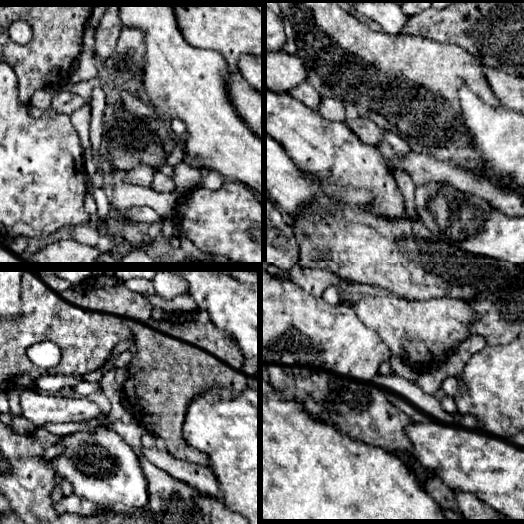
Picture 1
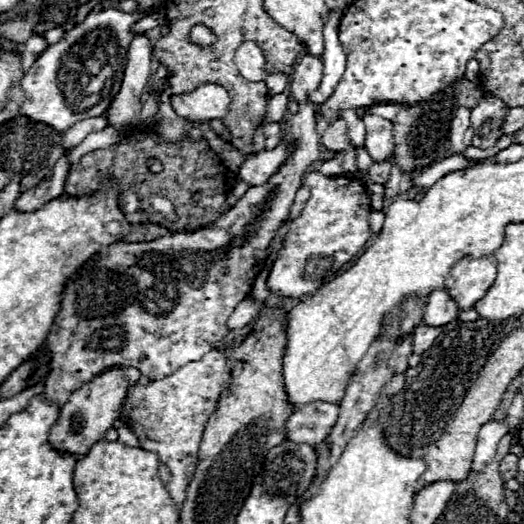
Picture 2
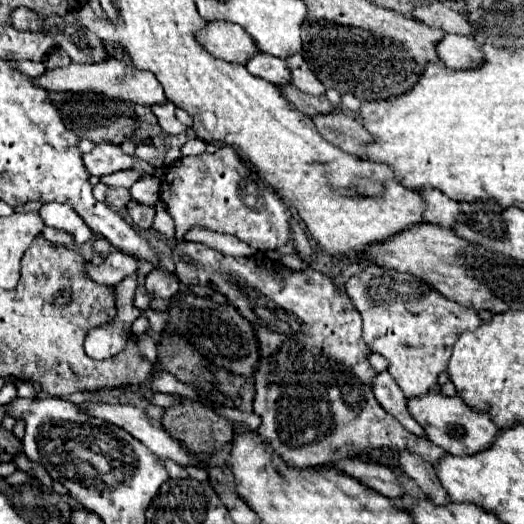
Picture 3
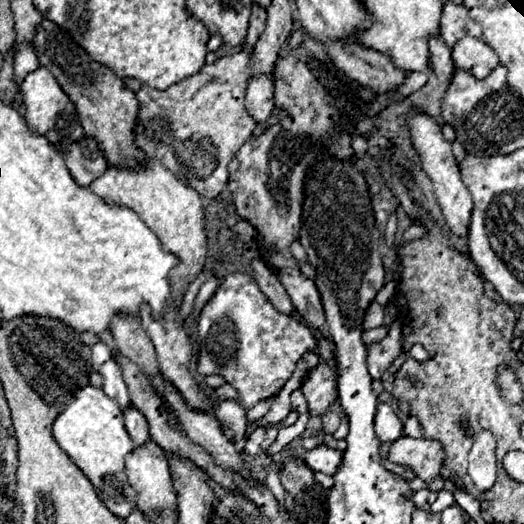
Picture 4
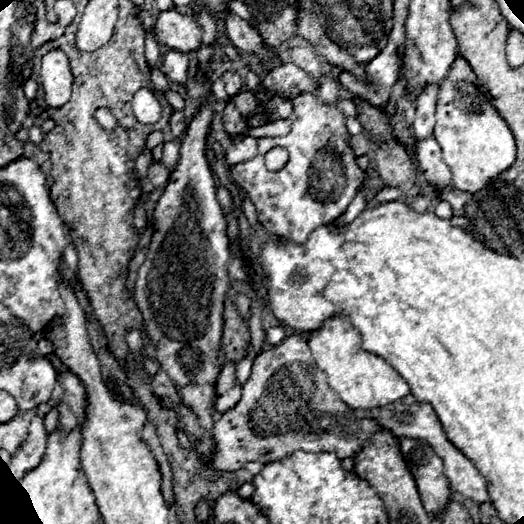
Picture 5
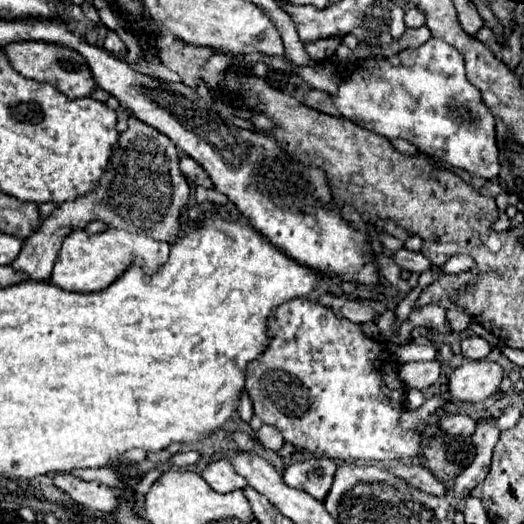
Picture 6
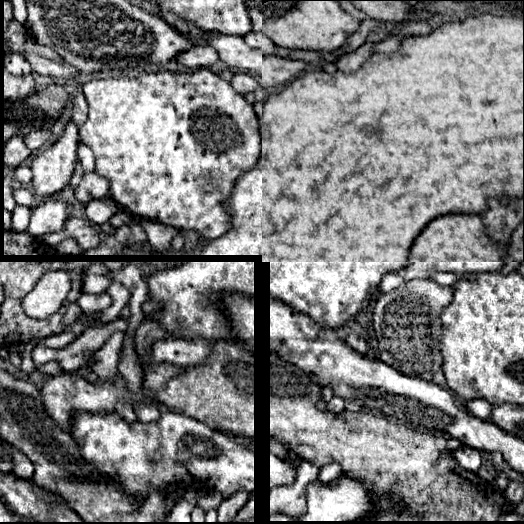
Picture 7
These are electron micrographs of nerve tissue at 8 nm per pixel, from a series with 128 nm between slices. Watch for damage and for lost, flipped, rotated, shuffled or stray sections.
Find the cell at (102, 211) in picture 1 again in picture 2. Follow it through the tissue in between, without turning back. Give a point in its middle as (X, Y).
(388, 111)

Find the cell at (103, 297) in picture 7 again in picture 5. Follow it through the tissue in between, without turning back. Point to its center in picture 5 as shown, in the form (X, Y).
(158, 174)

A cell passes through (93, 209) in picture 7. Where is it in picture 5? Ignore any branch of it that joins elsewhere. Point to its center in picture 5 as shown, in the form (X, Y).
(217, 91)

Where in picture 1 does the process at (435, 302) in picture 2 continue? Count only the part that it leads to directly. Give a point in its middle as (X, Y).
(304, 92)

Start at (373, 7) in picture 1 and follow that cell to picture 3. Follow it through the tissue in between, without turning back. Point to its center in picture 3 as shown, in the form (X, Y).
(453, 23)

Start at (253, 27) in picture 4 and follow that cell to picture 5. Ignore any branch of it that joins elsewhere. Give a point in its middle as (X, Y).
(203, 511)

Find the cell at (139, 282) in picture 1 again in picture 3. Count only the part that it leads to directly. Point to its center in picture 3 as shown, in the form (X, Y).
(116, 266)

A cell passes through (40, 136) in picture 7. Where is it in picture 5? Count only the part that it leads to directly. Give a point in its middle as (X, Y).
(242, 34)

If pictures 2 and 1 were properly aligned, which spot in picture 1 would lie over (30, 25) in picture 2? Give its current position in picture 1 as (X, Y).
(53, 523)

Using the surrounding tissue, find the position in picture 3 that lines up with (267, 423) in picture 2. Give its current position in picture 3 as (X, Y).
(421, 238)

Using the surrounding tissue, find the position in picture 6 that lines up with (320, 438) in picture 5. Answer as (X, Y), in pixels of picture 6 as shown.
(90, 194)

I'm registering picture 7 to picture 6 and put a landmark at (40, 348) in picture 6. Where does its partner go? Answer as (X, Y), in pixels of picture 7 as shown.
(475, 148)

